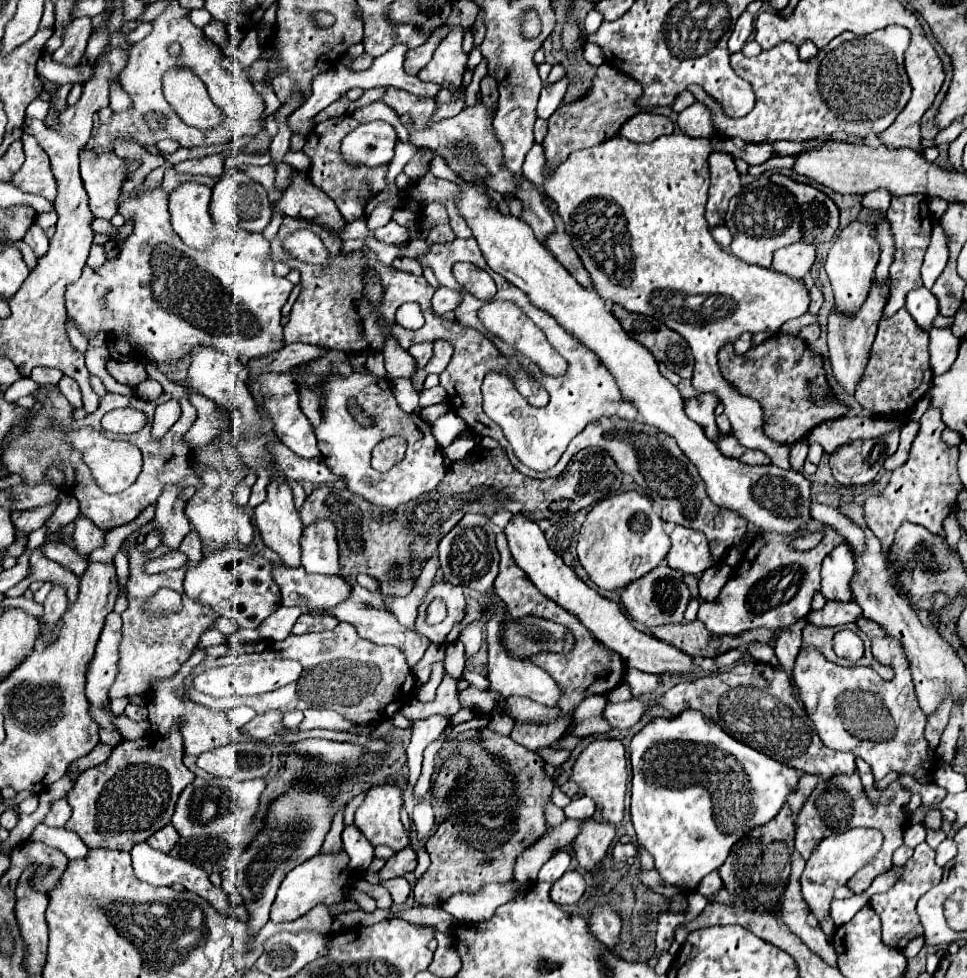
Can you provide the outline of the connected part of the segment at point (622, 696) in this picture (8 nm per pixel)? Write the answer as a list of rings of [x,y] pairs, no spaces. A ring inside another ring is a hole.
[[[622,682],[620,686],[616,686],[610,694],[608,694],[608,698],[612,700],[612,702],[624,702],[624,700],[630,700],[630,698],[634,698],[634,694],[630,692],[630,686],[626,684],[626,682]]]

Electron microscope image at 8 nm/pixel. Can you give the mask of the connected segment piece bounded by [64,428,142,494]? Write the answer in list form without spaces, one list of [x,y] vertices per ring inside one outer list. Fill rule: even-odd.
[[[78,428],[78,430],[70,432],[70,434],[66,434],[64,440],[68,442],[68,446],[80,450],[82,462],[90,468],[94,482],[106,494],[116,494],[116,492],[126,490],[132,482],[136,482],[136,478],[138,478],[138,474],[142,470],[142,456],[140,456],[140,450],[134,444],[120,442],[120,440],[110,440],[110,438],[102,436],[94,428]]]

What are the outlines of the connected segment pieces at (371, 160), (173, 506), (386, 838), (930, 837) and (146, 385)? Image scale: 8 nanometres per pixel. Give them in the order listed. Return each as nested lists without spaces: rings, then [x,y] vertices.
[[[382,120],[360,124],[342,140],[342,154],[356,166],[380,166],[394,158],[396,130]]]
[[[168,486],[164,494],[158,498],[156,504],[156,516],[152,520],[154,530],[160,530],[160,540],[168,548],[176,550],[184,536],[190,532],[190,522],[184,514],[184,502],[178,498],[182,488]]]
[[[396,784],[372,786],[354,812],[354,826],[372,846],[384,844],[398,852],[410,842],[400,822],[402,804],[402,790]]]
[[[921,823],[927,830],[927,836],[926,836],[926,842],[927,844],[933,848],[934,850],[937,849],[937,847],[939,846],[939,844],[945,840],[947,838],[947,835],[945,834],[945,832],[940,829],[939,831],[934,831],[930,828],[928,828],[925,823]]]
[[[147,379],[136,387],[137,396],[144,400],[156,400],[162,393],[161,384],[152,379]]]

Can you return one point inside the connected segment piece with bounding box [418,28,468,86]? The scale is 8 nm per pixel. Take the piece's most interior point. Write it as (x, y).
(449, 61)

